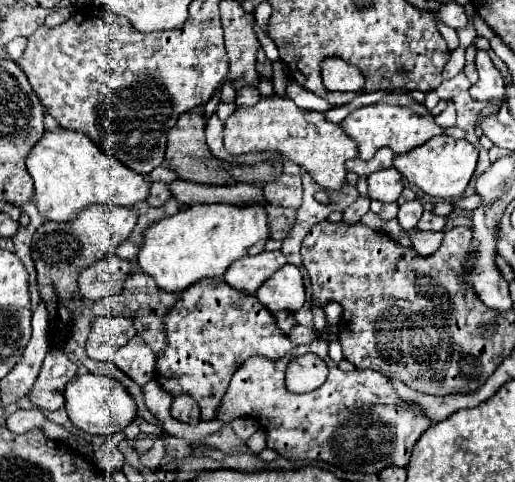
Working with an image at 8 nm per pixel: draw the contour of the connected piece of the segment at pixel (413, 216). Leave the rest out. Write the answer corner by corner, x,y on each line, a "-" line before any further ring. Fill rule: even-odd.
410,200
410,202
406,202
406,204
400,206
396,220
398,220
398,224
400,224
404,230
412,230
412,228
418,224
422,212
424,212
424,210
422,210
422,204
420,204
418,200

